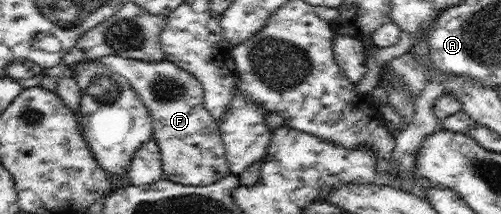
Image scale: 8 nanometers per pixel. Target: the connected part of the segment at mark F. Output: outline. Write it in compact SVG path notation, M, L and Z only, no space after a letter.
M110 54L95 60L109 71L125 76L150 111L153 137L159 146L167 180L204 186L223 180L231 172L219 124L206 110L203 86L193 74L166 59L153 63Z

